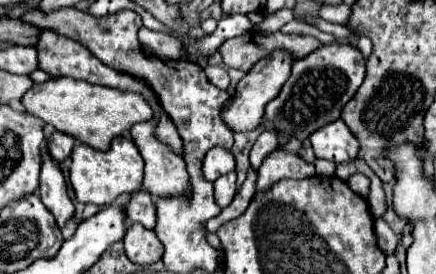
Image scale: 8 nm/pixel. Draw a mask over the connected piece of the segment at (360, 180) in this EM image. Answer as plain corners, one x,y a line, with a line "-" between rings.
355,173
355,175
351,175
345,183
349,185
351,191
355,191
355,193
357,193
359,197
363,197
363,199
369,195
369,179
367,179
363,173

